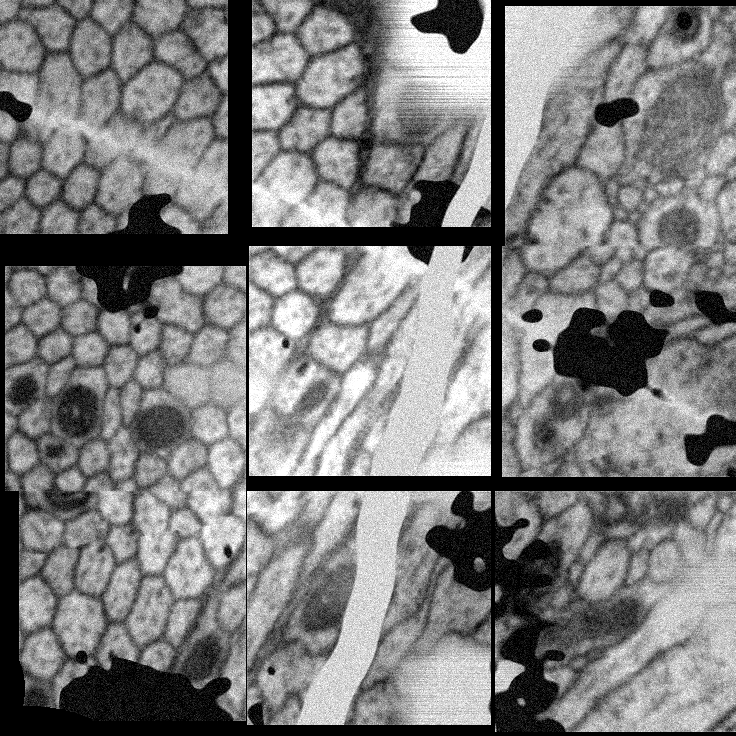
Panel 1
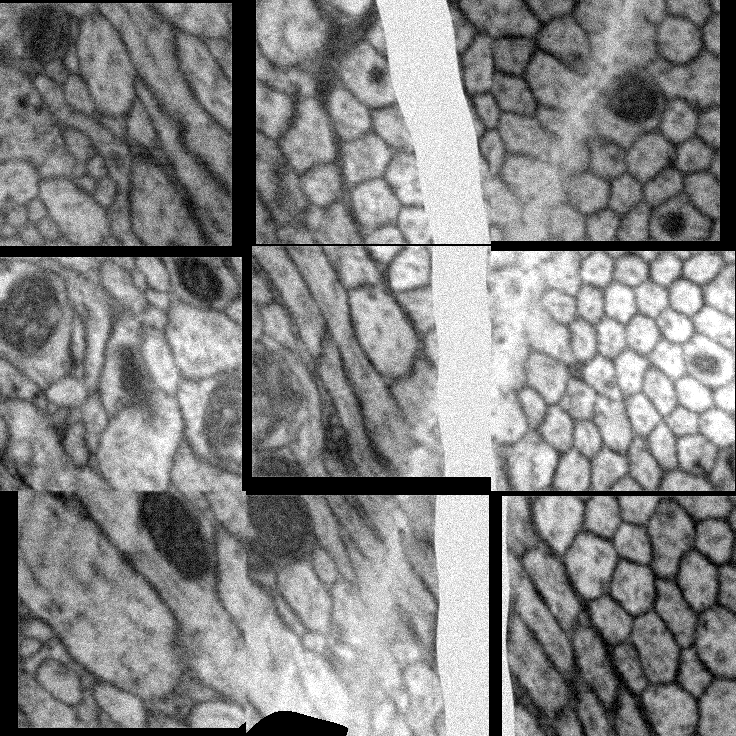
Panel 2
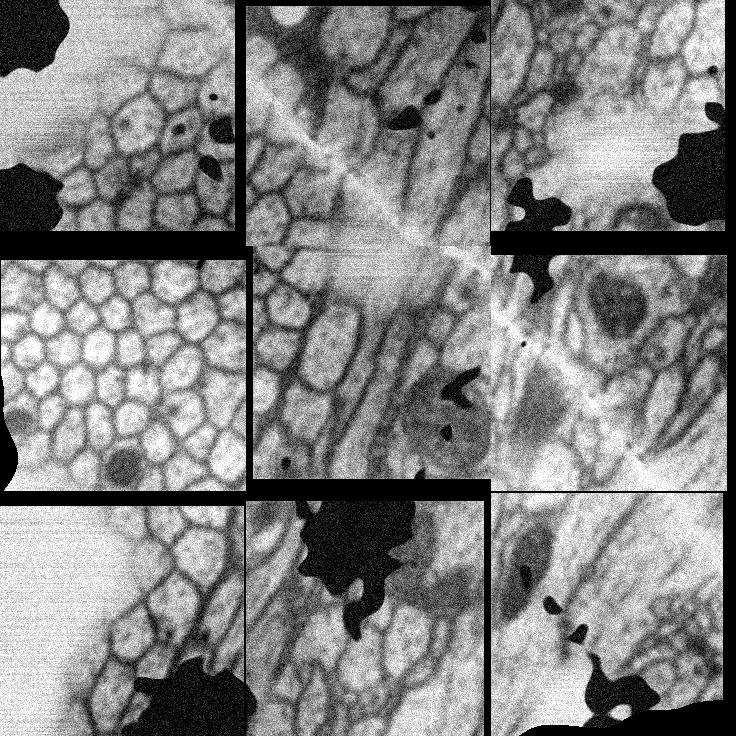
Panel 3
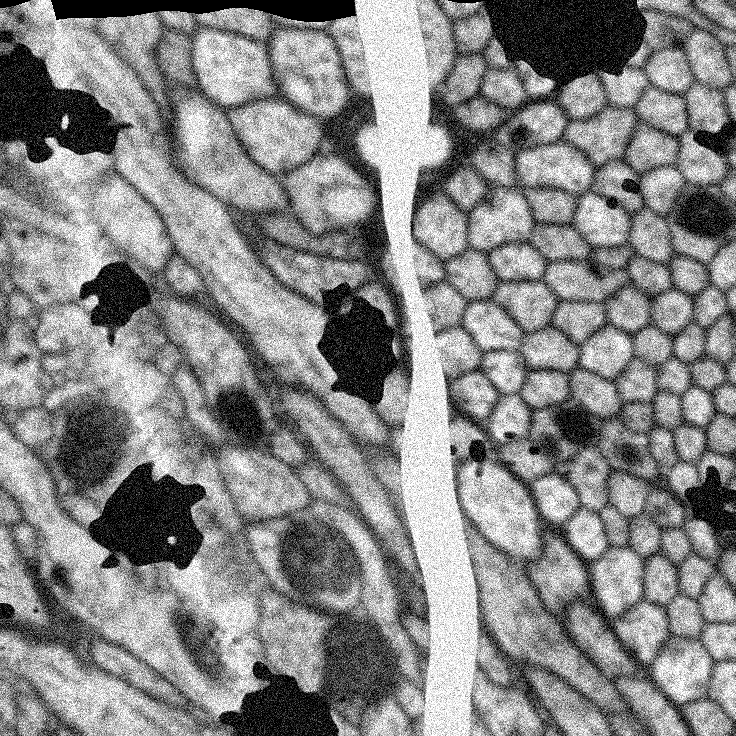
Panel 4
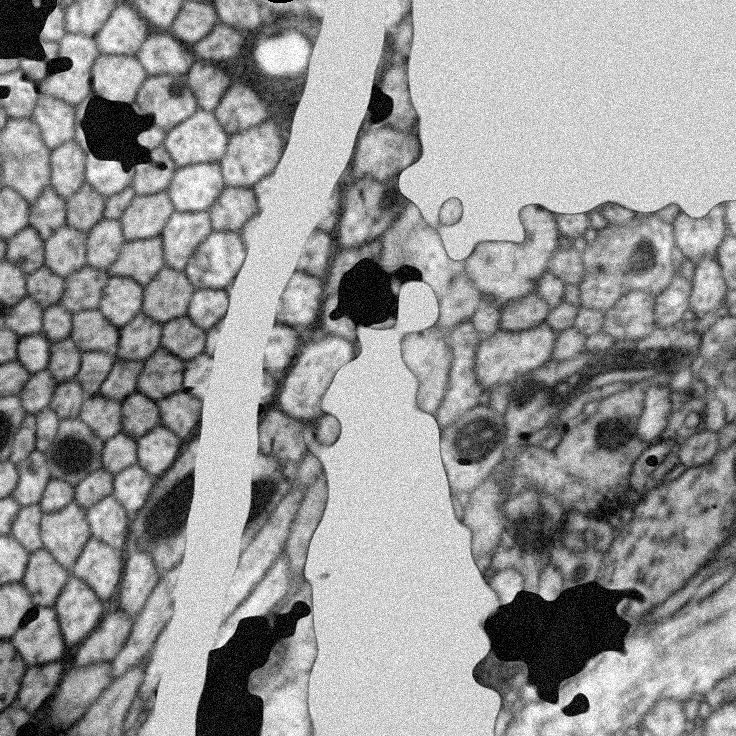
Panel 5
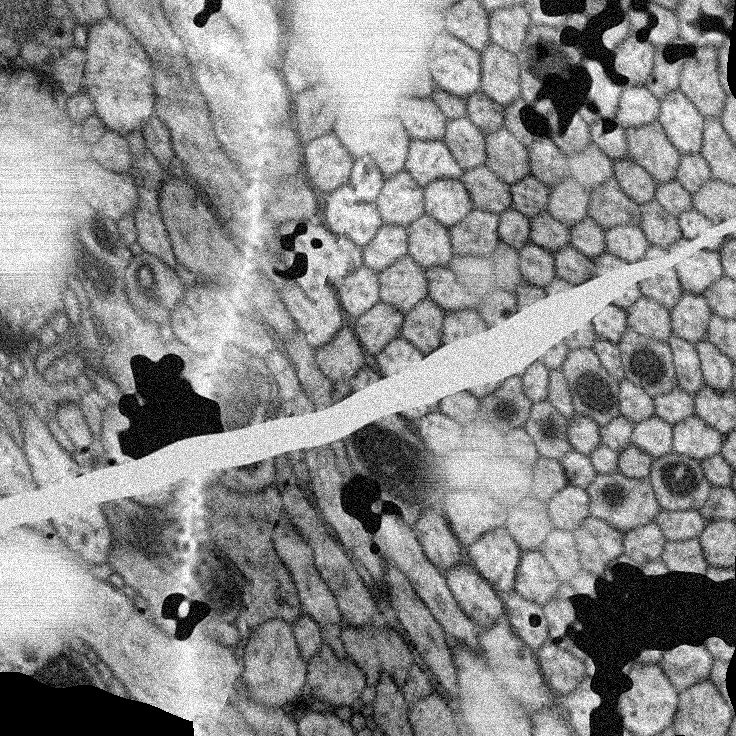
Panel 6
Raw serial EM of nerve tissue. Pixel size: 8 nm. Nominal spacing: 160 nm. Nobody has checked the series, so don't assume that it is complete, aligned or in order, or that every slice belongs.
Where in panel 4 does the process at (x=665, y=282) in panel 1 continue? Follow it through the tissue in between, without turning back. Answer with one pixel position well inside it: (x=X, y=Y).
(x=64, y=327)

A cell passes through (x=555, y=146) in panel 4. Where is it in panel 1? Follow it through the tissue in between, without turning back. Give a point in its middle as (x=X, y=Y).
(x=214, y=32)

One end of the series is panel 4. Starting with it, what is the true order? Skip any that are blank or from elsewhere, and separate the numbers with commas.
4, 2, 3, 6, 5, 1

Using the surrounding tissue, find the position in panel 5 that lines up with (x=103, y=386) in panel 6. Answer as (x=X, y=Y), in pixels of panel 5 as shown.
(x=521, y=537)

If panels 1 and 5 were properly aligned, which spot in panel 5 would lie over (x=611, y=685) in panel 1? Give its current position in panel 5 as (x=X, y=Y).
(x=507, y=728)

